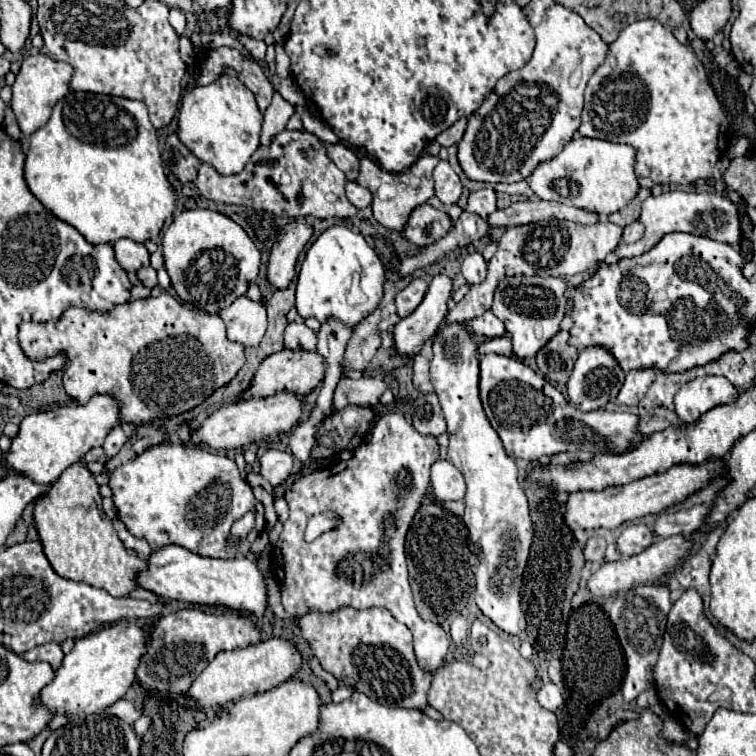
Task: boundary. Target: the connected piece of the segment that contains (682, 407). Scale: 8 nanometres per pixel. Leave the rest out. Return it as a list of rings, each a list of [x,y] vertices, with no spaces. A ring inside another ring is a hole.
[[[704,376],[684,384],[676,392],[676,414],[684,422],[696,422],[704,412],[720,404],[732,404],[738,398],[738,390],[722,376]]]

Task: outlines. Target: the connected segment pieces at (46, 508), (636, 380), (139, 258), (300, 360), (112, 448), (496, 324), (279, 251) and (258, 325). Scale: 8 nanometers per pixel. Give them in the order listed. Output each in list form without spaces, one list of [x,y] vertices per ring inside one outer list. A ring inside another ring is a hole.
[[[76,462],[64,470],[64,474],[50,486],[46,496],[36,502],[34,520],[44,554],[56,574],[74,582],[104,588],[116,598],[128,596],[136,588],[136,574],[144,570],[146,560],[142,562],[122,546],[112,520],[102,510],[102,496],[98,492],[94,474],[88,472],[84,462]]]
[[[632,370],[626,374],[626,380],[622,384],[622,390],[616,396],[618,406],[636,406],[646,390],[650,388],[652,380],[656,378],[656,370]]]
[[[120,238],[114,242],[114,254],[116,254],[118,264],[126,272],[136,272],[138,268],[150,264],[150,254],[148,254],[146,246],[138,244],[134,240],[128,240],[128,238]]]
[[[280,350],[276,354],[270,354],[268,358],[264,358],[264,362],[260,362],[260,366],[246,390],[246,396],[248,398],[266,398],[272,394],[290,392],[302,400],[322,382],[322,378],[324,378],[324,360],[316,352]]]
[[[116,426],[116,428],[112,428],[112,430],[110,430],[110,434],[106,436],[106,440],[104,440],[102,448],[104,448],[106,456],[108,456],[108,458],[112,458],[112,456],[116,456],[116,454],[120,452],[120,448],[124,446],[124,442],[126,442],[126,436],[124,436],[122,428],[120,428],[120,426]]]
[[[486,310],[480,318],[472,318],[470,328],[476,336],[486,336],[486,338],[498,338],[504,336],[504,324],[492,314],[492,310]]]
[[[294,220],[288,226],[284,226],[284,234],[276,246],[270,250],[270,260],[268,260],[268,282],[276,290],[284,290],[294,274],[296,274],[296,260],[298,254],[304,250],[306,242],[312,236],[312,226]]]
[[[246,296],[236,298],[228,308],[220,310],[226,324],[228,340],[244,346],[258,346],[266,332],[266,308],[262,302],[252,302]]]

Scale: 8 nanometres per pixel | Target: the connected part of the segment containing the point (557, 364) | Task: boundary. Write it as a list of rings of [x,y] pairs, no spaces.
[[[558,332],[556,338],[548,340],[540,348],[540,354],[536,354],[536,366],[548,382],[566,384],[576,358],[578,352],[568,344],[568,332]]]

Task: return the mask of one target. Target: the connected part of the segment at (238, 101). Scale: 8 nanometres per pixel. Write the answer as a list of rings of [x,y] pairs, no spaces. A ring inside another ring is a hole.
[[[220,76],[208,86],[196,86],[182,98],[178,136],[194,156],[214,166],[220,174],[238,174],[246,166],[260,146],[260,126],[262,112],[256,98],[238,78]]]

